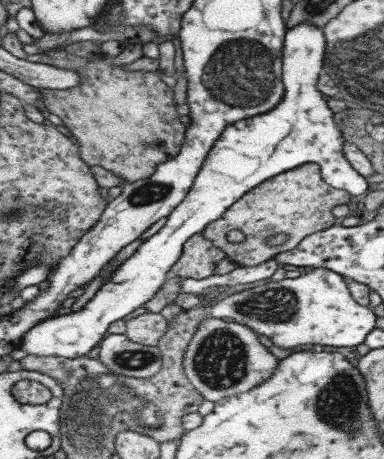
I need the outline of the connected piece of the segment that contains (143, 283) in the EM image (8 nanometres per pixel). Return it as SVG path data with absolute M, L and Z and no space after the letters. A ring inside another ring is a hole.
M302 22L285 30L281 51L281 82L283 83L282 99L275 105L274 108L272 108L270 111L267 111L266 113L258 114L252 116L251 118L242 119L240 121L234 122L233 124L227 125L224 131L222 131L222 134L218 137L218 140L212 144L210 151L208 151L206 154L206 157L202 162L202 167L200 167L200 171L198 171L194 181L192 182L192 187L190 187L188 193L184 196L184 199L165 217L165 222L161 225L161 228L156 231L154 235L151 235L148 237L148 239L143 240L137 249L126 260L124 260L124 262L115 268L110 277L104 283L102 283L93 297L89 299L79 310L75 312L69 312L68 314L51 316L50 318L45 319L44 321L41 321L40 323L37 323L28 329L19 343L19 349L22 350L22 352L32 356L56 356L68 359L86 357L86 354L94 346L98 345L100 340L102 340L102 338L107 334L107 327L110 325L110 323L115 322L117 319L122 319L124 315L128 315L128 313L134 311L134 309L138 309L138 307L141 307L141 305L145 305L145 303L155 294L155 291L164 285L165 279L170 276L171 267L180 257L182 244L188 238L190 238L191 235L200 232L202 229L204 229L205 225L208 225L208 223L211 221L218 219L224 213L224 211L227 210L227 207L230 206L231 203L234 203L239 197L242 197L242 195L246 194L247 191L250 191L252 188L258 186L259 183L274 177L275 175L284 173L284 171L294 169L295 167L301 166L305 163L315 163L319 167L319 174L321 175L322 181L327 183L330 187L348 192L352 197L362 197L362 195L364 195L365 191L368 189L368 183L366 183L366 180L364 180L364 178L348 163L348 160L344 159L344 139L342 138L342 134L340 134L338 127L335 125L333 113L326 105L326 97L320 93L315 86L319 73L323 71L324 46L325 39L323 32L321 31L321 28L317 28L314 24Z

